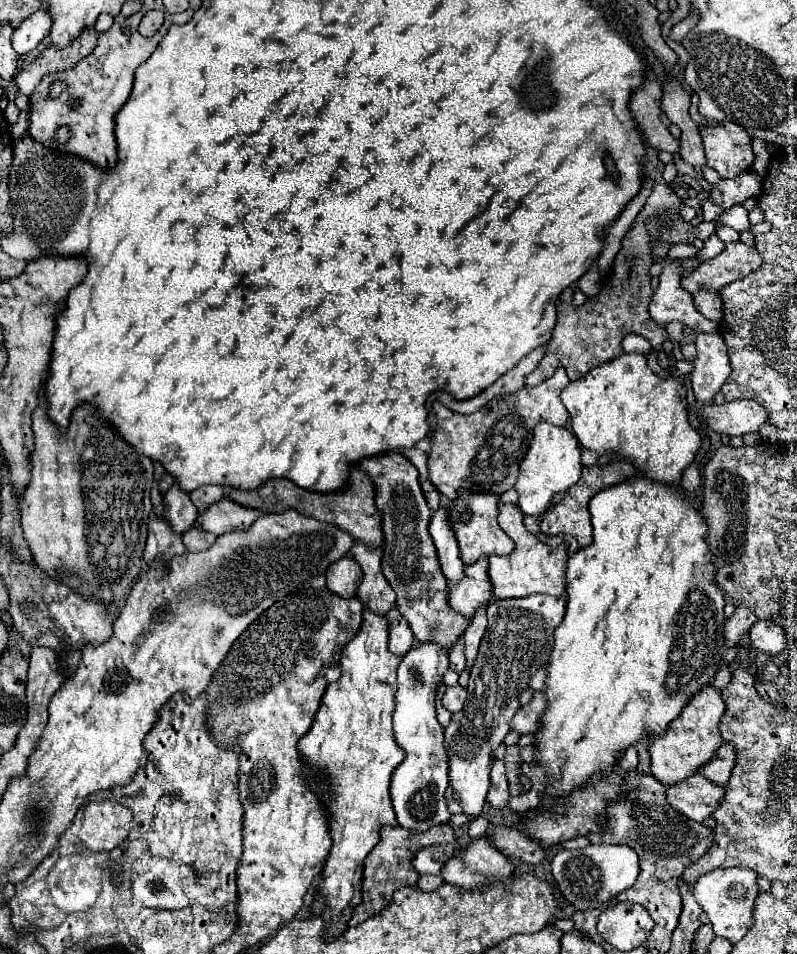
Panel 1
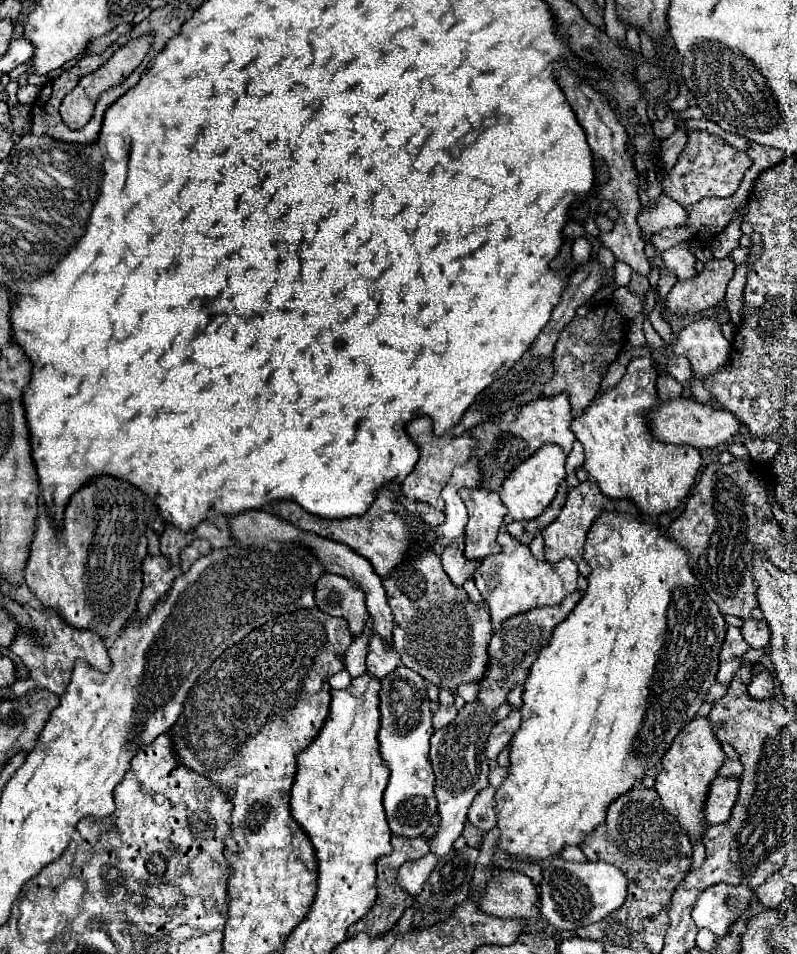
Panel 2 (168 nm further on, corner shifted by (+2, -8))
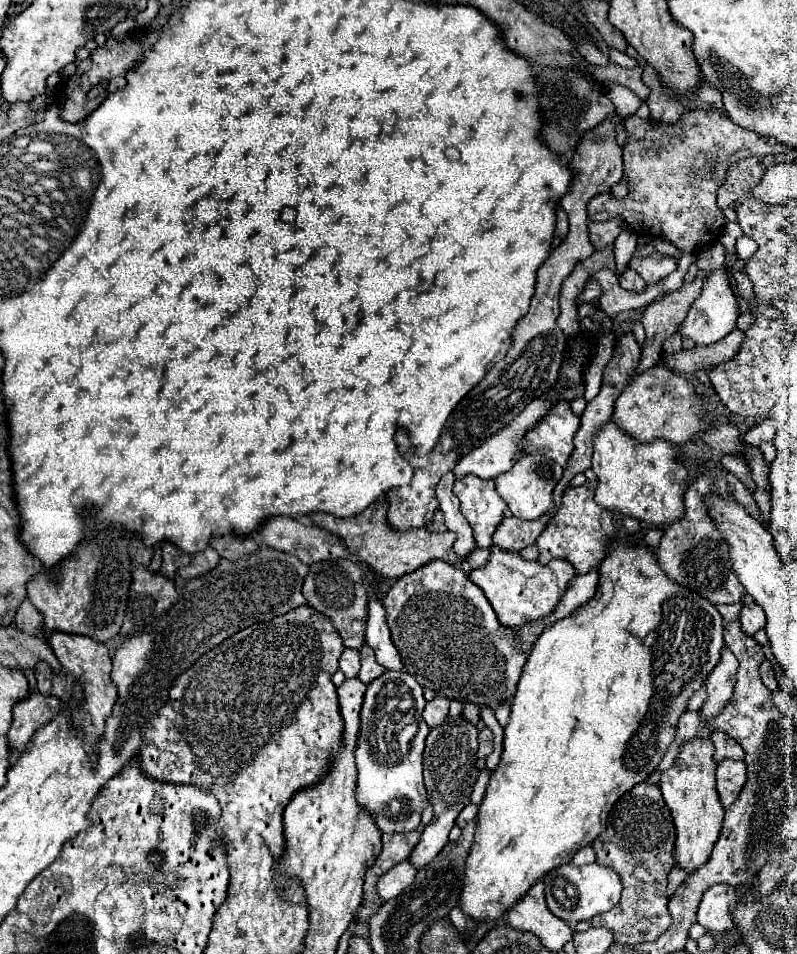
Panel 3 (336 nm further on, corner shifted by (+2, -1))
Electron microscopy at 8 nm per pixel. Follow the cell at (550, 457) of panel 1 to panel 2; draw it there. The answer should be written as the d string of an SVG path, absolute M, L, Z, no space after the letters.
M548 444L548 446L542 446L536 454L532 454L528 460L518 464L508 474L508 478L502 482L500 498L502 498L504 506L508 508L508 512L514 520L534 520L544 512L544 508L556 496L560 482L566 478L564 464L566 464L566 456L560 450L560 446Z

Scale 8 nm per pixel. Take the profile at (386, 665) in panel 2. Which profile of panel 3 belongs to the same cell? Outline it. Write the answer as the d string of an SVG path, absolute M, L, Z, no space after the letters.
M362 645L360 649L360 655L362 655L362 667L360 667L360 673L358 673L358 679L364 679L364 683L368 685L370 681L374 681L376 677L380 677L386 669L376 663L376 657L374 657L374 651L370 645Z

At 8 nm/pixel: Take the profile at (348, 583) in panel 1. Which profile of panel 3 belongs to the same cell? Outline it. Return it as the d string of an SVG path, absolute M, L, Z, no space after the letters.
M338 559L338 561L312 563L310 573L304 579L302 593L308 605L326 615L328 619L332 619L334 627L344 639L344 645L356 651L364 643L366 617L368 617L368 587L376 577L378 575L374 571L368 571L350 559Z

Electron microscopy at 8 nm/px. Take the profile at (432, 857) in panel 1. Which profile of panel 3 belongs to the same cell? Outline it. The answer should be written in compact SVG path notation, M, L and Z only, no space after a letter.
M406 859L404 863L398 863L396 867L392 867L386 875L380 877L378 881L378 893L382 899L392 899L392 897L398 897L416 877L418 869Z

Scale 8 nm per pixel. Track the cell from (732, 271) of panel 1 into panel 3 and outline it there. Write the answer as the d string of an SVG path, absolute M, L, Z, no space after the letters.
M698 271L694 281L684 283L678 291L666 293L664 297L650 303L642 315L642 325L646 331L646 343L642 347L642 361L636 369L636 373L644 373L646 369L654 367L658 359L662 357L662 343L666 337L674 335L682 319L686 317L688 309L692 307L692 301L696 301L696 295L700 295L704 277L708 277L706 271Z

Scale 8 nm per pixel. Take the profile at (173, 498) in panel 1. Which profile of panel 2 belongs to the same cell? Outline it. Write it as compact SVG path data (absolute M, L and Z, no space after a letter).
M166 526L164 534L160 536L160 552L168 558L168 562L174 566L180 562L180 552L192 542L192 532L182 532L174 526Z

